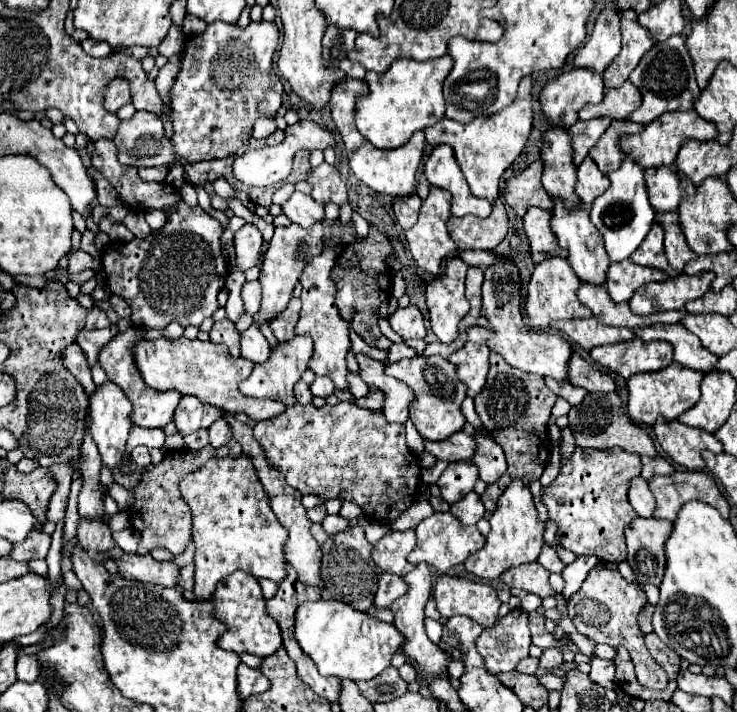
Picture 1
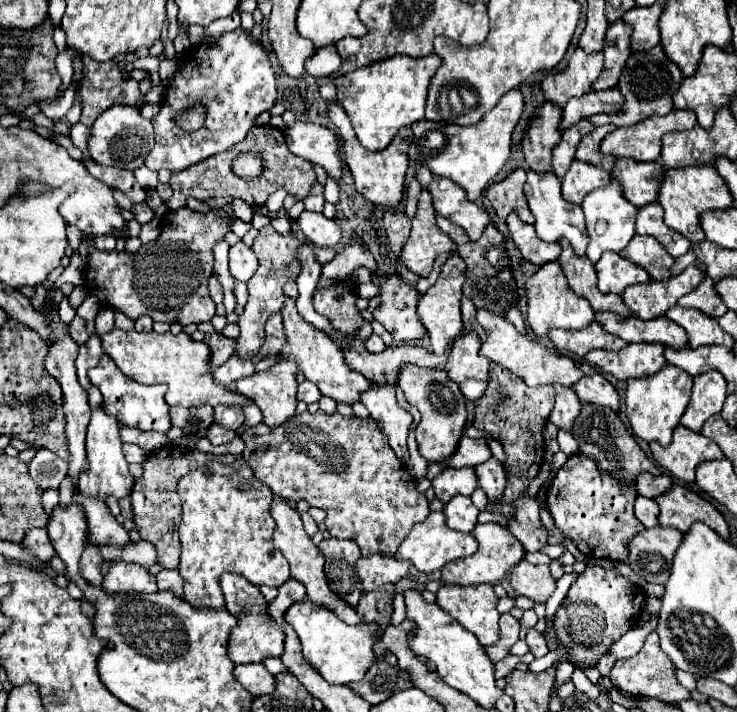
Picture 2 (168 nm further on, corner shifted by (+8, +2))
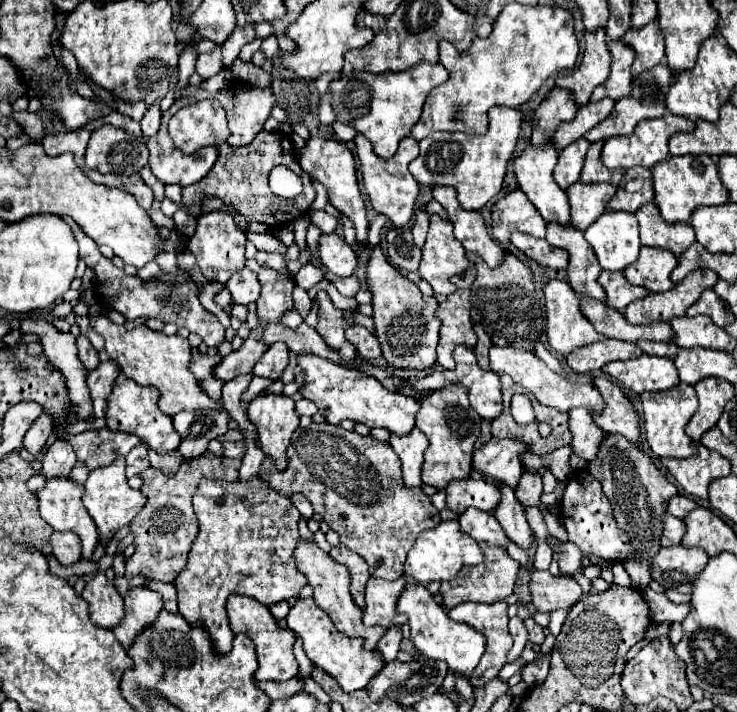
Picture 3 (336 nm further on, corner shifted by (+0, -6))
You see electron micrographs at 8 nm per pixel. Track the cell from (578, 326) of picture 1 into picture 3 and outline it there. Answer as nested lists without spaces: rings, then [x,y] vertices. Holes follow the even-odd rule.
[[[603,339],[595,345],[587,345],[583,349],[575,349],[575,353],[567,355],[567,363],[575,373],[589,373],[593,369],[601,369],[611,361],[625,361],[639,357],[643,351],[635,343],[619,341],[619,339]]]

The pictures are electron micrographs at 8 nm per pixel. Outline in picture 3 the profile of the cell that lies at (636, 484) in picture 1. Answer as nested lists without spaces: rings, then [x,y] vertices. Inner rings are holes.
[[[671,513],[667,517],[663,517],[663,537],[661,537],[661,545],[663,547],[673,547],[673,545],[681,545],[681,539],[687,531],[685,523],[677,517],[673,517]]]

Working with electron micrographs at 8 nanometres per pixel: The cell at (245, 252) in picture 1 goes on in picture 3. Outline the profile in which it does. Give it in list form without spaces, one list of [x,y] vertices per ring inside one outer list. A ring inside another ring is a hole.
[[[243,269],[241,273],[233,275],[225,287],[231,291],[231,297],[233,297],[233,303],[241,303],[241,305],[249,305],[249,303],[255,303],[257,297],[259,297],[259,281],[257,281],[257,275],[251,271],[251,269]]]

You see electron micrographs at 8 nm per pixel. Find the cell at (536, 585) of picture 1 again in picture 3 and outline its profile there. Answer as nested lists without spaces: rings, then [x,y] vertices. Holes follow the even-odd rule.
[[[533,571],[529,589],[533,605],[541,613],[573,607],[585,595],[573,577],[557,577],[549,571]]]

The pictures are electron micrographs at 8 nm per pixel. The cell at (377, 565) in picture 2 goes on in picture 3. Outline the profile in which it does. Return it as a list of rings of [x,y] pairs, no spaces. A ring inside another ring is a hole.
[[[369,579],[365,591],[365,611],[363,611],[363,625],[381,625],[385,629],[397,625],[395,601],[397,595],[405,589],[405,579],[399,581],[383,581],[383,579]]]

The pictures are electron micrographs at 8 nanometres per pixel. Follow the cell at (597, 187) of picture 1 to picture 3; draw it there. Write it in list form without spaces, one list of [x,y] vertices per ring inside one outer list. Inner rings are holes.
[[[577,181],[565,193],[571,205],[571,227],[585,231],[605,209],[607,201],[615,195],[615,185],[585,185]]]

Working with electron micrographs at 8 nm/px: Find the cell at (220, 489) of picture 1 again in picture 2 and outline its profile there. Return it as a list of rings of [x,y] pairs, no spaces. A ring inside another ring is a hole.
[[[237,457],[231,465],[225,465],[217,459],[209,461],[207,465],[181,477],[177,491],[183,501],[183,521],[179,525],[179,537],[183,549],[181,549],[179,573],[185,579],[185,593],[183,593],[185,601],[189,601],[193,607],[217,607],[217,609],[223,607],[225,601],[219,587],[219,577],[227,571],[243,575],[253,585],[267,585],[267,587],[279,587],[291,577],[287,559],[273,545],[275,521],[271,519],[271,507],[269,507],[273,493],[271,489],[267,489],[267,485],[255,479],[253,469],[247,465],[243,457]]]

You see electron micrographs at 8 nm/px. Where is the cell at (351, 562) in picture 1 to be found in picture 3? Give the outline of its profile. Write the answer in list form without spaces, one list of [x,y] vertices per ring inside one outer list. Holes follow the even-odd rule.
[[[345,545],[333,547],[329,555],[337,563],[343,563],[349,569],[349,573],[351,573],[351,595],[353,595],[355,603],[363,609],[363,593],[365,593],[365,583],[369,579],[369,565],[363,561],[363,557],[359,557],[351,549],[347,549]]]

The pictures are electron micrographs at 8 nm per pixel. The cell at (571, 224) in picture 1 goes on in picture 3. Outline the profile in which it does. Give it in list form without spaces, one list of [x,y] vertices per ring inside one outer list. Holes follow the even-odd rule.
[[[553,143],[527,145],[527,149],[519,157],[513,159],[515,177],[517,177],[519,189],[529,197],[529,201],[537,207],[537,211],[541,213],[541,217],[545,221],[559,221],[561,225],[569,225],[569,201],[567,201],[567,195],[565,195],[563,189],[559,189],[559,185],[553,179],[555,161],[557,161],[557,149],[553,147]]]

